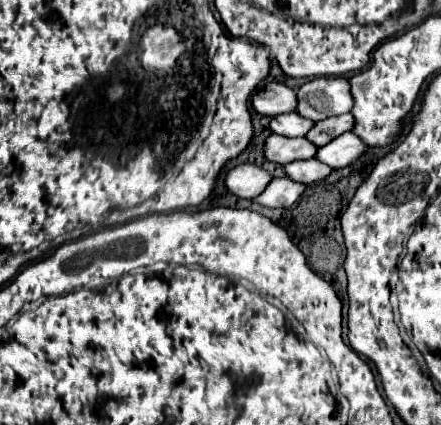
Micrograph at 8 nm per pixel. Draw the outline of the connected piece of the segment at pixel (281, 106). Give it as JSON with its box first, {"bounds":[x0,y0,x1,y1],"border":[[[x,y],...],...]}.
{"bounds":[251,82,297,116],"border":[[[269,82],[265,88],[253,94],[251,104],[253,110],[261,116],[277,116],[283,112],[293,112],[297,106],[297,96],[285,84]]]}

